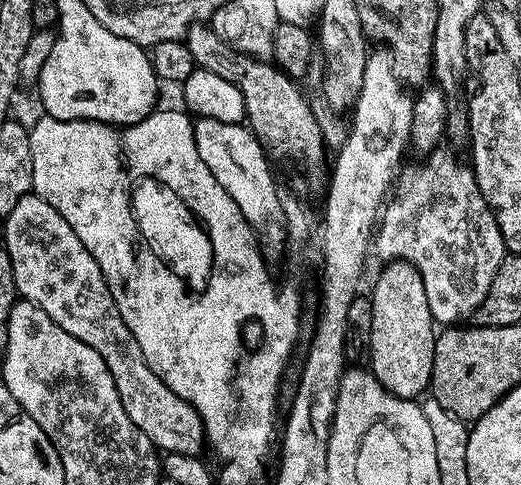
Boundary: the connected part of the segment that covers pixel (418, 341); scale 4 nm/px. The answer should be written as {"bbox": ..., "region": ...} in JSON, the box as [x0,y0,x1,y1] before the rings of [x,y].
{"bbox":[369,261,437,400],"region":[[[391,261],[384,267],[387,268],[380,273],[375,288],[369,291],[373,305],[369,370],[389,393],[418,400],[431,386],[437,324],[429,313],[425,285],[415,266]]]}

